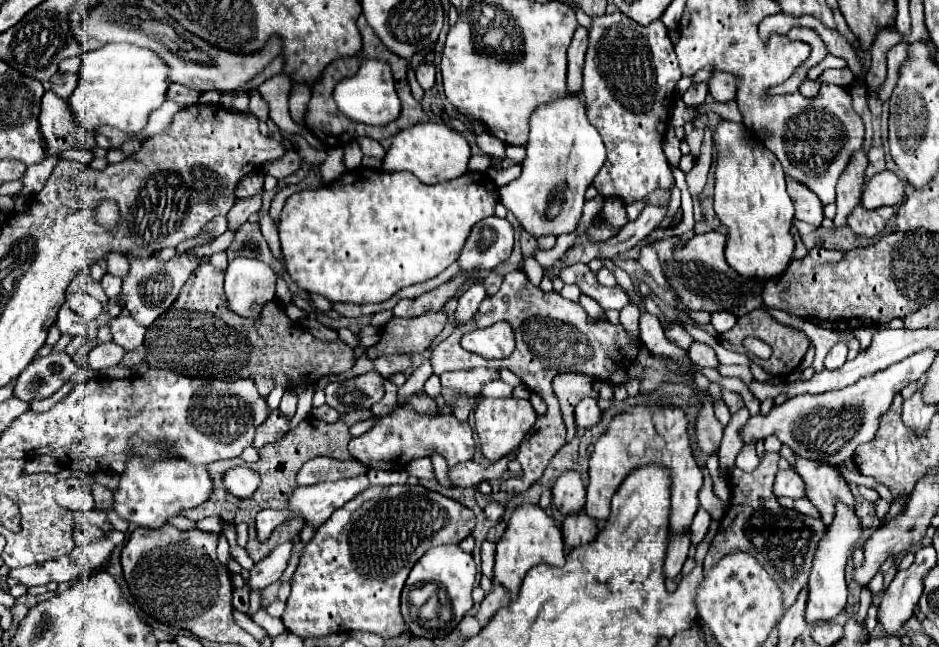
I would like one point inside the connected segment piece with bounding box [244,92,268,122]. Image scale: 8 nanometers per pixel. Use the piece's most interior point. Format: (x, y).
(258, 109)

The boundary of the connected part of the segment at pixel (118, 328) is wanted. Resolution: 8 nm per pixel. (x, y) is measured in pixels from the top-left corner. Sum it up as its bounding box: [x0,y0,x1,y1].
[112,316,146,350]

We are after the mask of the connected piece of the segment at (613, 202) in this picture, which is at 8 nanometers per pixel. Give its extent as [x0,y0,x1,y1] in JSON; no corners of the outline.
[602,198,628,230]

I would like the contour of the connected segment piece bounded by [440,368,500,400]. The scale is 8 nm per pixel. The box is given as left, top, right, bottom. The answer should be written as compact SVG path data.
M474 368L470 372L446 372L440 376L440 382L444 388L454 390L456 394L464 394L478 400L482 396L482 386L498 378L500 378L498 370Z

